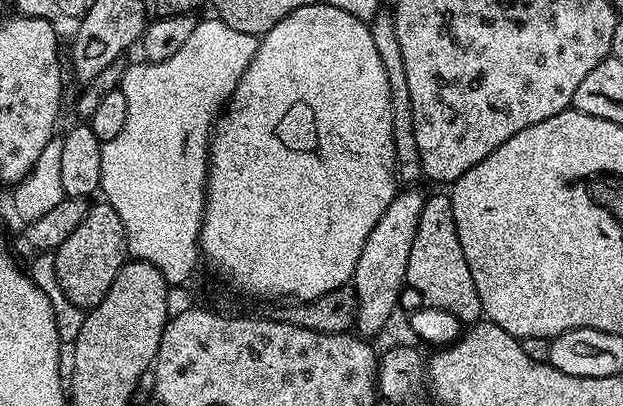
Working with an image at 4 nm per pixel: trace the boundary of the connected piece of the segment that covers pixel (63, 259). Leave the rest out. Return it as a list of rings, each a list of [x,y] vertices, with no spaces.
[[[106,202],[93,203],[82,222],[59,248],[55,249],[57,260],[58,283],[66,298],[76,307],[91,310],[106,298],[110,282],[118,278],[118,270],[129,259],[126,230],[122,218]]]

